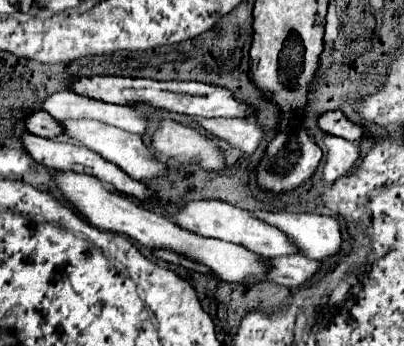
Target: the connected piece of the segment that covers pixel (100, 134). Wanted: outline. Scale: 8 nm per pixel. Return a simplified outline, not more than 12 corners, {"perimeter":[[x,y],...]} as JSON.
{"perimeter":[[87,119],[59,121],[63,137],[99,153],[133,179],[165,165],[141,137]]}

